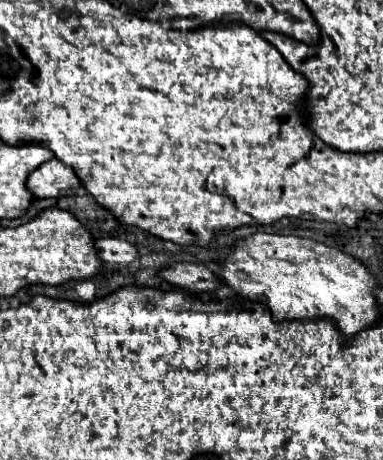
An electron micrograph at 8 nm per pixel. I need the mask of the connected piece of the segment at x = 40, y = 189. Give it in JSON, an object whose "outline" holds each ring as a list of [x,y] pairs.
{"outline":[[[51,159],[39,165],[27,177],[27,189],[33,197],[65,197],[73,195],[79,189],[79,179],[75,177],[73,169],[61,163],[59,159]]]}

